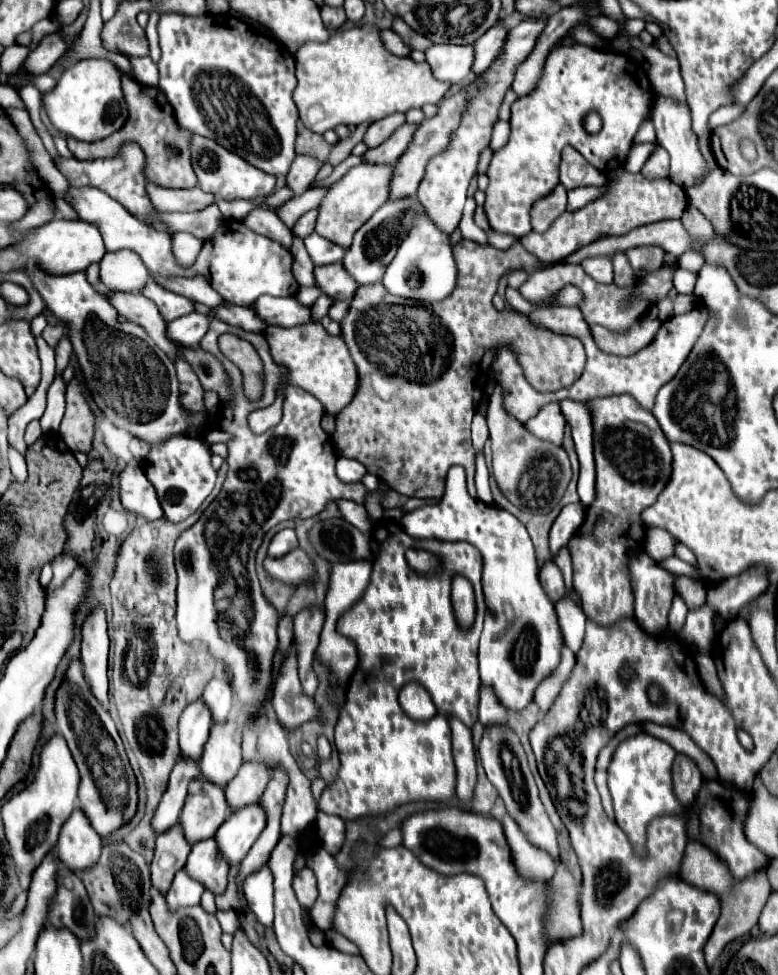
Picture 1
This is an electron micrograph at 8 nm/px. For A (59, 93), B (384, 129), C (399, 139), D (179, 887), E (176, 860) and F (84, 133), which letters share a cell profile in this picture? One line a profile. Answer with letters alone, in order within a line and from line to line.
A F
B
C
D
E

